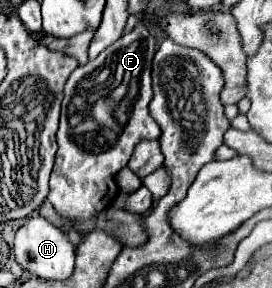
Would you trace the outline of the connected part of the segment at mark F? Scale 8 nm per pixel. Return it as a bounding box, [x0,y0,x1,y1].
[47,23,161,233]

